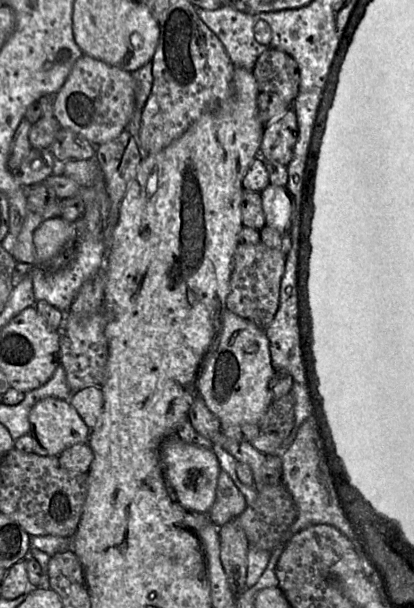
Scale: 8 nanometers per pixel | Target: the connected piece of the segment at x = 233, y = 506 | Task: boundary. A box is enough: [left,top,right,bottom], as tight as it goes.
[208,469,246,527]

